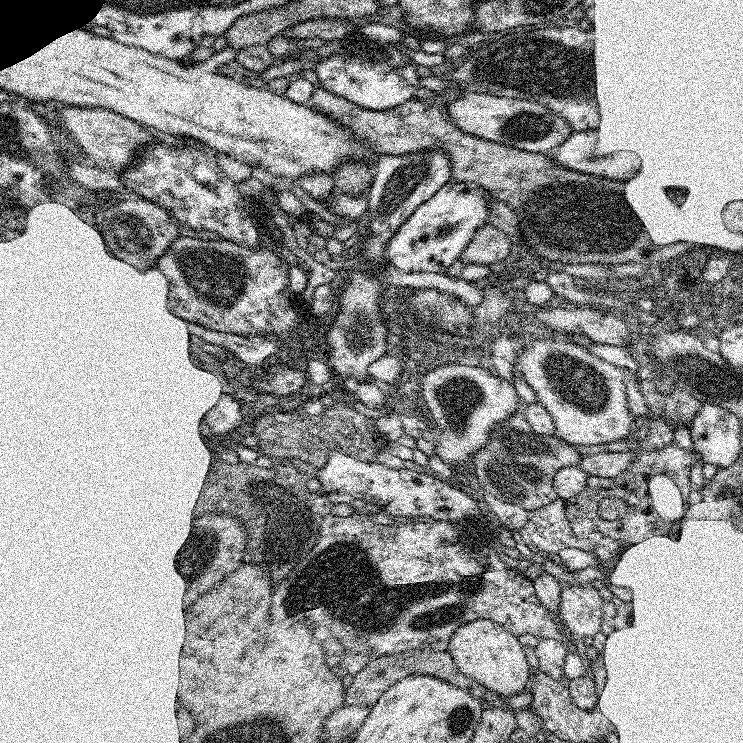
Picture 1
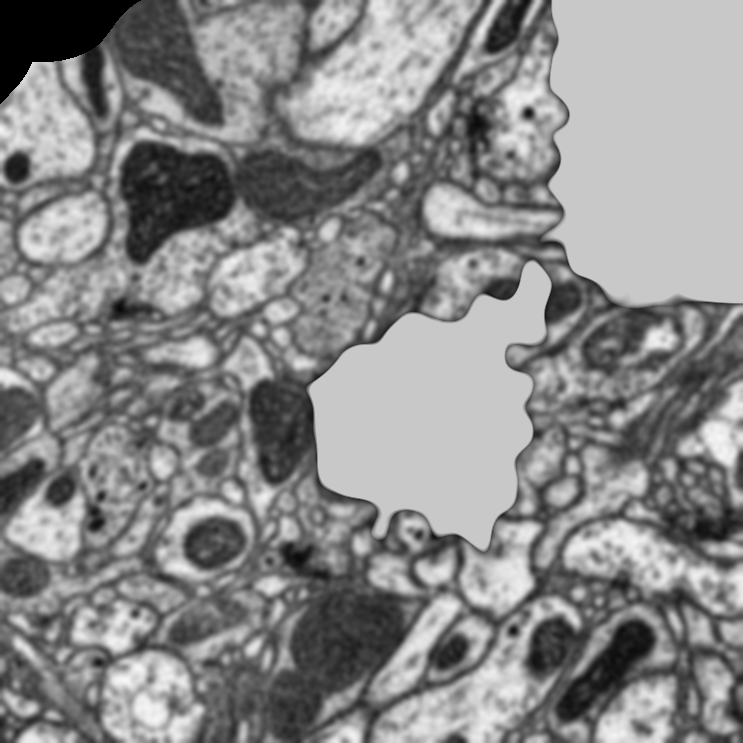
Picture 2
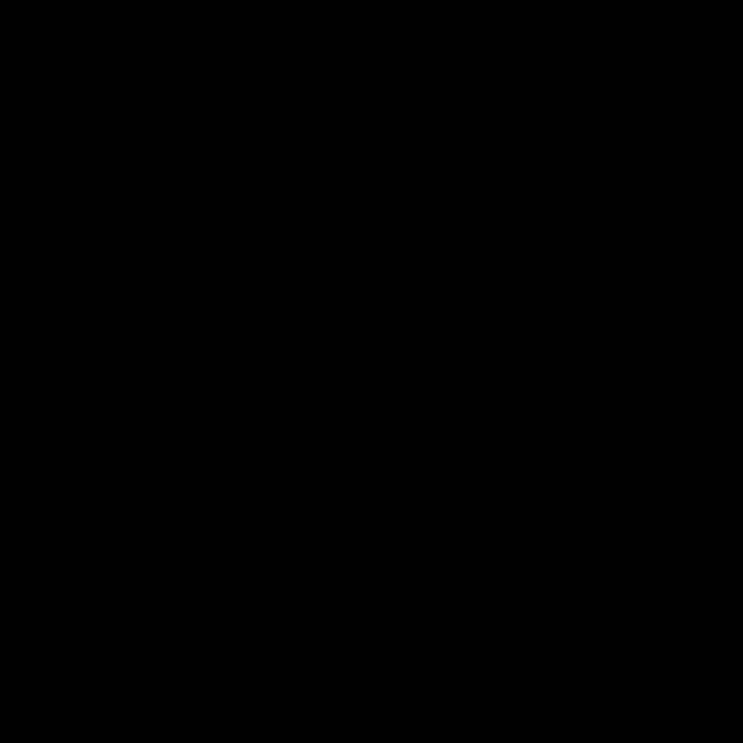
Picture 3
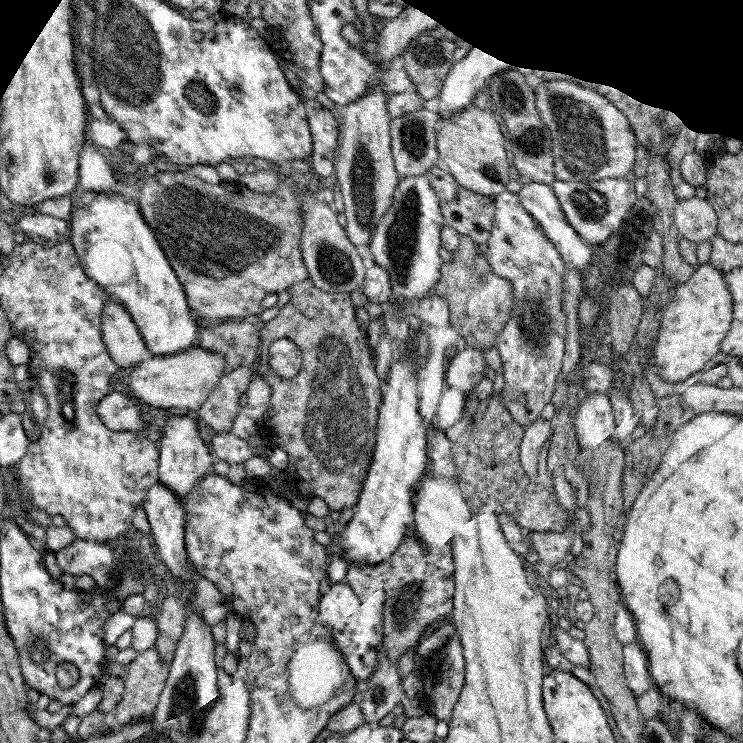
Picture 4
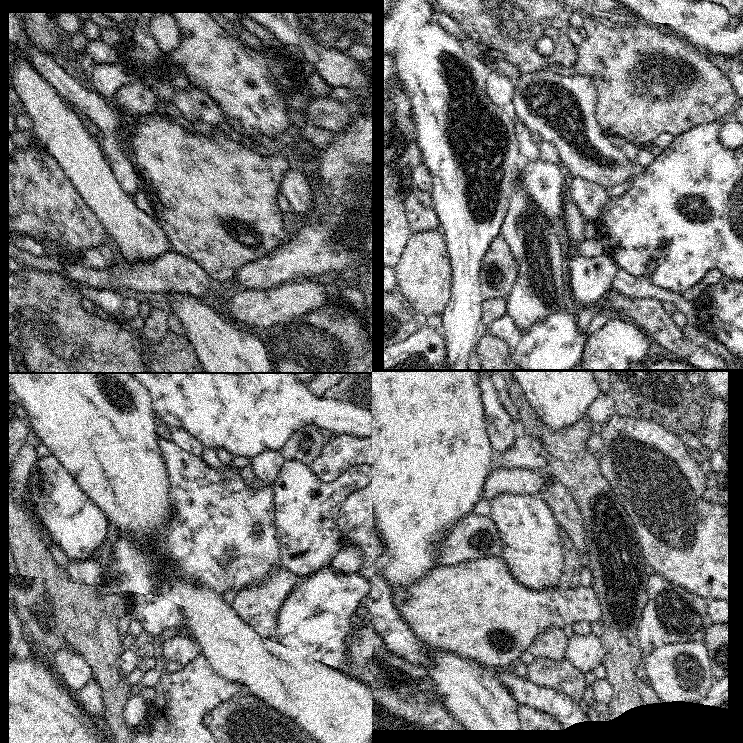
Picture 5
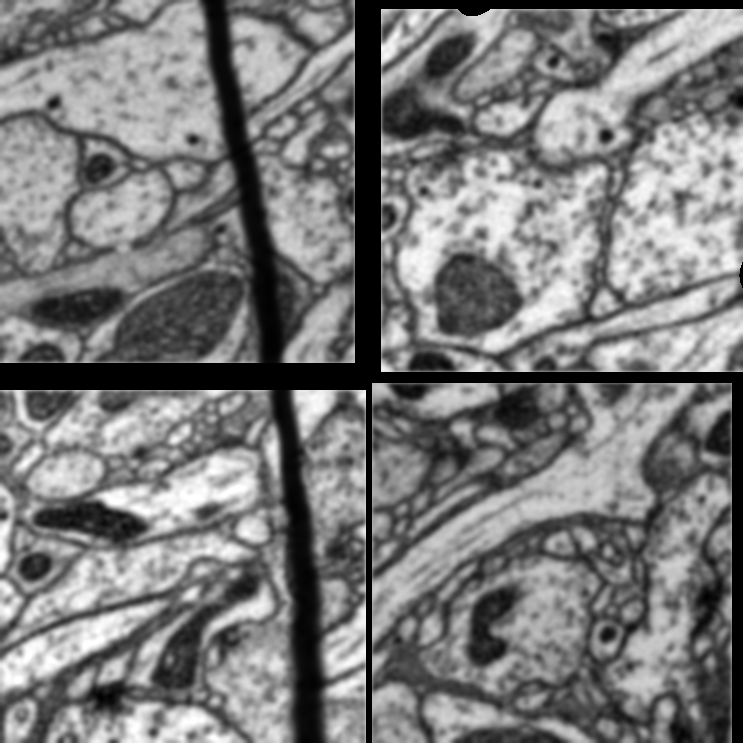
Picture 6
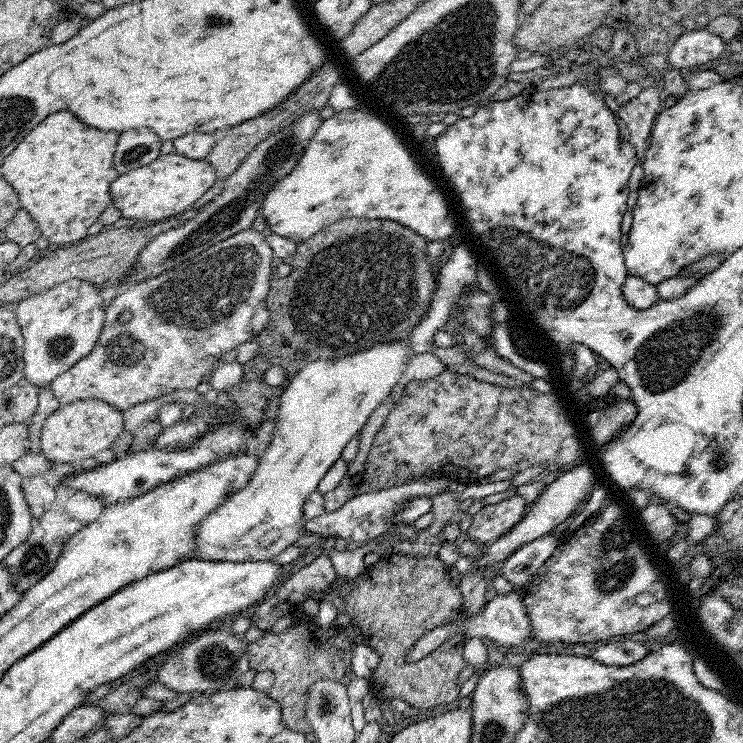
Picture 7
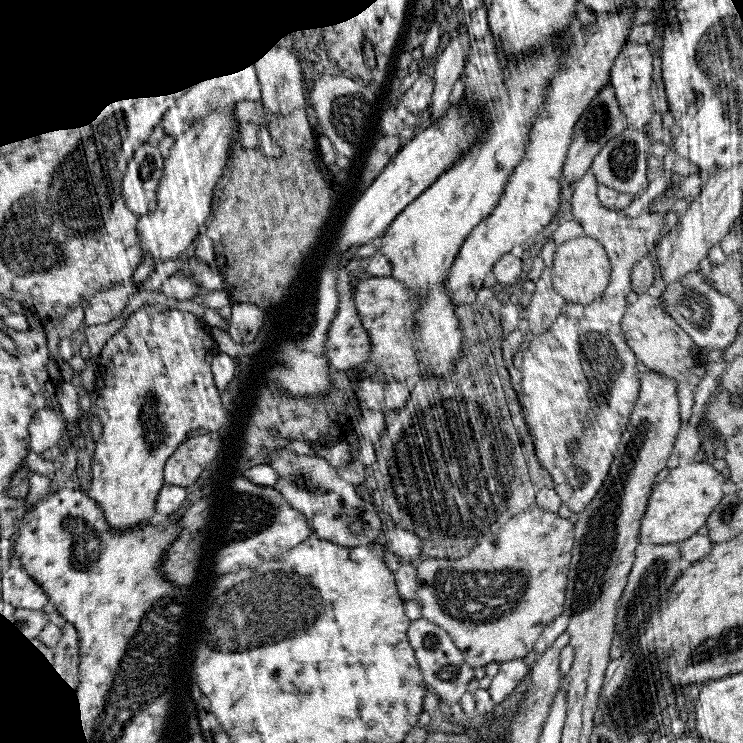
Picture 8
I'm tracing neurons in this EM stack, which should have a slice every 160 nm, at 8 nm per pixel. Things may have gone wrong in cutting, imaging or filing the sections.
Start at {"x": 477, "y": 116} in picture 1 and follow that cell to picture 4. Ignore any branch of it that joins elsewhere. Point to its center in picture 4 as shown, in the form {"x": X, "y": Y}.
{"x": 127, "y": 347}

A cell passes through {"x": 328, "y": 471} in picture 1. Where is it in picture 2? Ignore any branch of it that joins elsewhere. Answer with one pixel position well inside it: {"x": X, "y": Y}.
{"x": 243, "y": 279}

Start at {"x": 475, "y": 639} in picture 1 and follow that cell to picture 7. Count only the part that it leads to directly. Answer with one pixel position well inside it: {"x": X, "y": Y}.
{"x": 171, "y": 183}

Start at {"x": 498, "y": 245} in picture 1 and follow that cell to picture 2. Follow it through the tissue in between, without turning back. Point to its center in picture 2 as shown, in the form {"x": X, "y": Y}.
{"x": 385, "y": 572}

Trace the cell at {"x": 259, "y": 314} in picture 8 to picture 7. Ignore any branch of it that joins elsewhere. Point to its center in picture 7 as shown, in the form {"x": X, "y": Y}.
{"x": 520, "y": 566}

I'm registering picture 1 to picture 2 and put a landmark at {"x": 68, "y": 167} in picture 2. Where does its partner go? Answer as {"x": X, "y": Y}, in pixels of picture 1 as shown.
{"x": 433, "y": 672}

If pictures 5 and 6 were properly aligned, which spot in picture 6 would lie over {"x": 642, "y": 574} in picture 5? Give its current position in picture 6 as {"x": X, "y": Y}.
{"x": 76, "y": 323}

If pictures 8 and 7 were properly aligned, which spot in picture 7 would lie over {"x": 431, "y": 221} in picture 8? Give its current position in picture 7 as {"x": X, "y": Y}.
{"x": 249, "y": 530}

